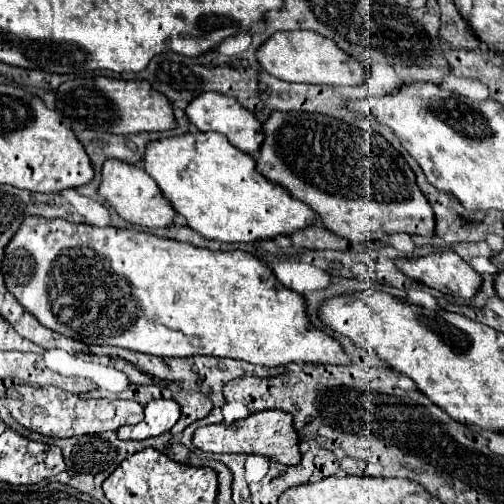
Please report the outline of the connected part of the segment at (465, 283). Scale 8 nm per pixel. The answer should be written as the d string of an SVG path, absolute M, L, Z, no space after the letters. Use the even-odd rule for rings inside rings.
M443 251L419 259L397 259L397 267L411 279L461 299L471 299L483 285L483 277L457 253Z

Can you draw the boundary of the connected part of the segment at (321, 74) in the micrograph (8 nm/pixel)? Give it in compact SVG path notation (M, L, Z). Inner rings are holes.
M279 31L263 43L257 59L267 73L285 81L309 85L363 85L367 81L367 69L357 59L315 31Z

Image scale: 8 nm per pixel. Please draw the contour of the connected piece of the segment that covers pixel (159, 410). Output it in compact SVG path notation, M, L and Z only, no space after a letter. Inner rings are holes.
M155 399L145 405L145 419L137 425L125 425L117 429L121 439L149 439L169 431L181 415L181 409L171 399Z

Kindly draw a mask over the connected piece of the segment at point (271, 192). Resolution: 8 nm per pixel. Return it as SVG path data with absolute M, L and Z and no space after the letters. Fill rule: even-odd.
M191 131L181 137L167 137L147 145L143 169L157 181L163 195L173 203L175 211L187 217L187 225L201 233L207 239L217 241L257 241L257 239L275 239L279 235L291 235L299 229L313 225L317 219L315 211L289 195L281 185L271 183L257 171L255 159L249 153L233 147L221 133L201 133Z

